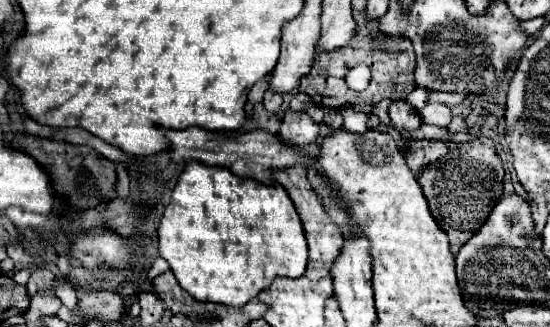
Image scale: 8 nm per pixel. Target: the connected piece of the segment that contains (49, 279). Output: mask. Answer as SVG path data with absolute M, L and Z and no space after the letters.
M37 268L31 272L31 278L27 282L27 290L33 296L37 290L47 290L55 286L55 276L47 268Z

